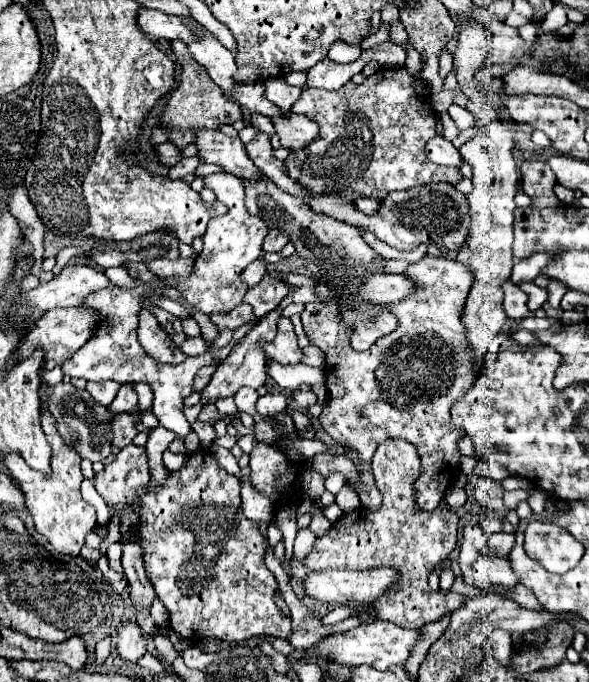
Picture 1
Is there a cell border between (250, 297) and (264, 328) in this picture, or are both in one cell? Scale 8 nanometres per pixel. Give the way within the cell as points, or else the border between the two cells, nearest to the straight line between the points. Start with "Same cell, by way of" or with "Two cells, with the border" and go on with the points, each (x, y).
Two cells, with the border (256, 321), (264, 318), (266, 314), (277, 310), (282, 300), (292, 292)

